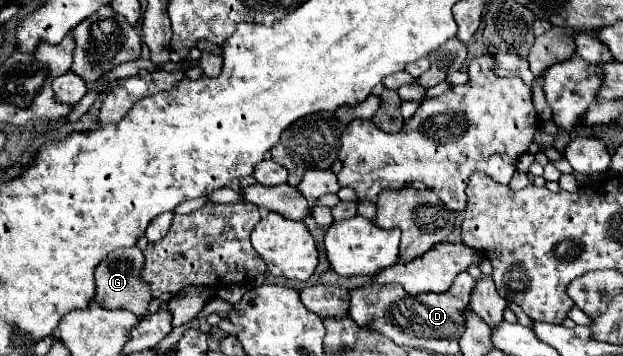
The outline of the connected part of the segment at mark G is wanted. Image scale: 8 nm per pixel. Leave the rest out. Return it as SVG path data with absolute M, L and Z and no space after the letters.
M138 248L114 250L96 268L96 298L94 300L102 308L108 308L108 310L126 308L142 318L148 312L150 302L152 302L152 292L150 292L148 282L142 280L142 270L144 270L144 254Z

